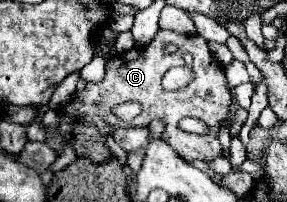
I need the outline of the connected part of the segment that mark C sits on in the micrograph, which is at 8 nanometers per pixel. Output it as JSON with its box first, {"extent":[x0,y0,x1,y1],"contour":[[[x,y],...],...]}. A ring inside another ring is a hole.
{"extent":[47,30,231,164],"contour":[[[159,30],[155,38],[141,48],[133,48],[123,54],[113,54],[105,64],[105,78],[101,82],[89,82],[85,90],[75,92],[73,98],[57,110],[59,122],[55,128],[47,128],[47,144],[61,154],[61,144],[73,146],[77,158],[89,158],[93,164],[103,164],[111,158],[117,158],[111,148],[105,144],[105,138],[111,136],[113,128],[123,128],[121,120],[111,112],[113,106],[123,102],[139,102],[143,106],[141,114],[127,122],[131,128],[147,128],[153,118],[159,118],[165,124],[163,140],[183,158],[183,160],[213,160],[221,156],[221,144],[217,140],[217,128],[225,118],[229,118],[229,106],[231,106],[231,92],[225,88],[225,74],[221,64],[213,58],[207,40],[201,36],[183,36],[173,30]],[[167,42],[177,42],[179,52],[165,54],[163,46]],[[189,52],[193,56],[193,70],[195,80],[177,92],[167,92],[161,86],[163,74],[173,66],[183,66],[183,54]],[[181,118],[199,118],[207,124],[207,134],[189,134],[183,132],[177,124]]]}

